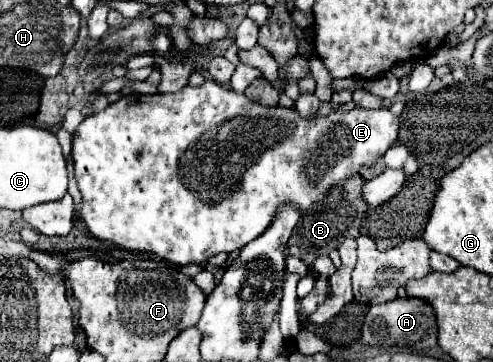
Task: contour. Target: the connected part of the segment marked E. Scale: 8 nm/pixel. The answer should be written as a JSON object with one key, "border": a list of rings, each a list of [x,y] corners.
{"border":[[[205,80],[197,88],[185,86],[183,90],[175,94],[127,94],[121,100],[109,104],[105,110],[97,114],[89,114],[75,130],[73,134],[73,166],[75,166],[75,178],[81,192],[81,202],[75,208],[75,216],[87,226],[87,230],[107,242],[115,242],[123,246],[125,250],[137,250],[137,252],[151,252],[159,258],[185,266],[185,264],[207,264],[211,256],[219,252],[235,252],[261,236],[269,224],[273,224],[273,216],[277,216],[277,204],[297,204],[301,212],[307,212],[321,204],[325,196],[329,194],[329,188],[343,184],[345,180],[357,176],[363,166],[373,166],[379,158],[385,156],[385,152],[397,142],[397,130],[399,130],[399,118],[389,110],[367,110],[367,108],[353,108],[349,112],[343,112],[341,108],[331,110],[327,116],[311,116],[301,118],[301,114],[295,108],[283,108],[283,106],[263,106],[249,102],[245,94],[237,94],[229,90],[223,84],[217,84],[215,80]]]}

